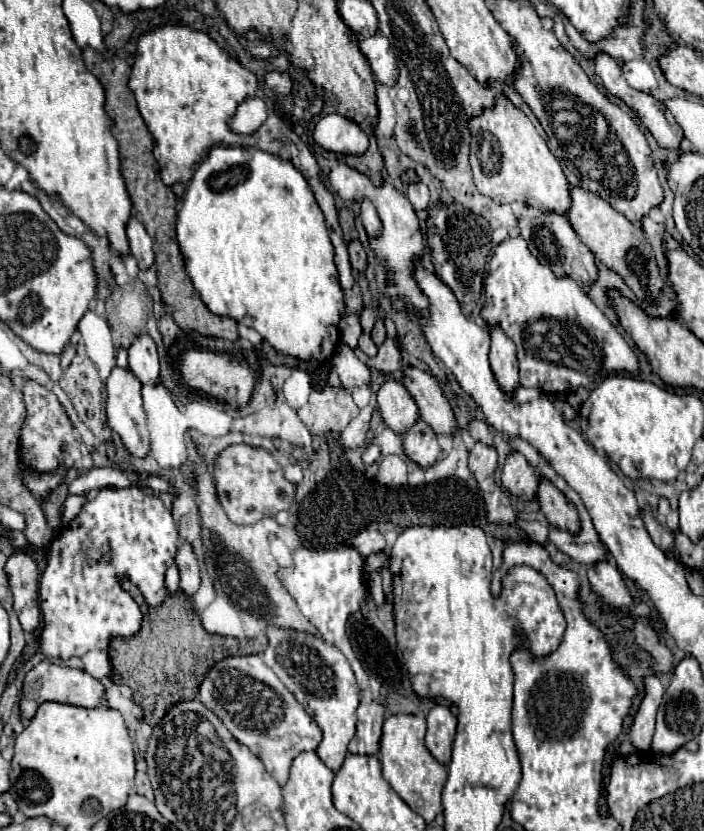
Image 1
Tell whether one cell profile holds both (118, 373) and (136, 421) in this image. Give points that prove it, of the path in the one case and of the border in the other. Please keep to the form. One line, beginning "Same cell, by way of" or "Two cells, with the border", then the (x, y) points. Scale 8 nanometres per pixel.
Same cell, by way of (135, 397)

